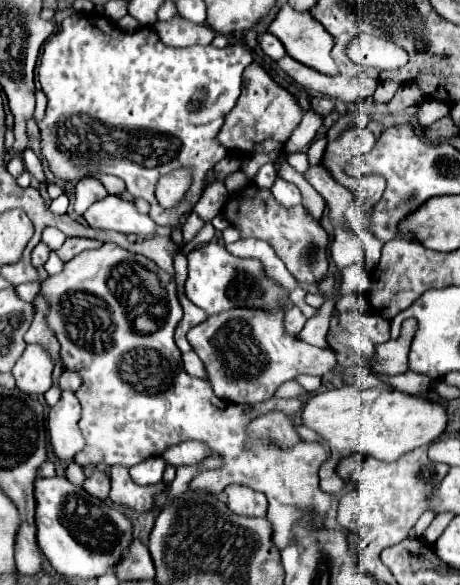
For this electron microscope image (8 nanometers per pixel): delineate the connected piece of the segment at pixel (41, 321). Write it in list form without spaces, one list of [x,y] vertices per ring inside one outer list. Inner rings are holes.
[[[38,296],[34,300],[34,308],[36,308],[36,316],[34,316],[34,322],[32,326],[28,328],[24,340],[28,344],[42,344],[42,348],[46,348],[46,352],[50,354],[52,362],[56,364],[60,360],[60,344],[56,342],[54,334],[50,334],[50,328],[46,326],[46,314],[48,314],[48,302]]]

